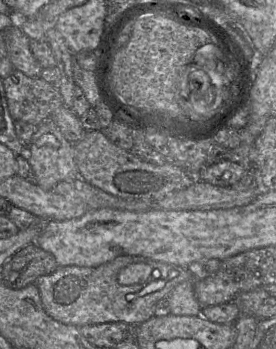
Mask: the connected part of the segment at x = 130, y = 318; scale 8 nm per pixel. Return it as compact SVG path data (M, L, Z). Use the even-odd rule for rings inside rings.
M120 255L97 267L59 266L53 273L39 277L34 284L39 290L45 312L58 322L77 327L107 322L137 326L154 316L158 301L186 280L195 282L186 267L143 256ZM131 263L146 263L151 269L150 279L141 284L119 284L118 272Z

